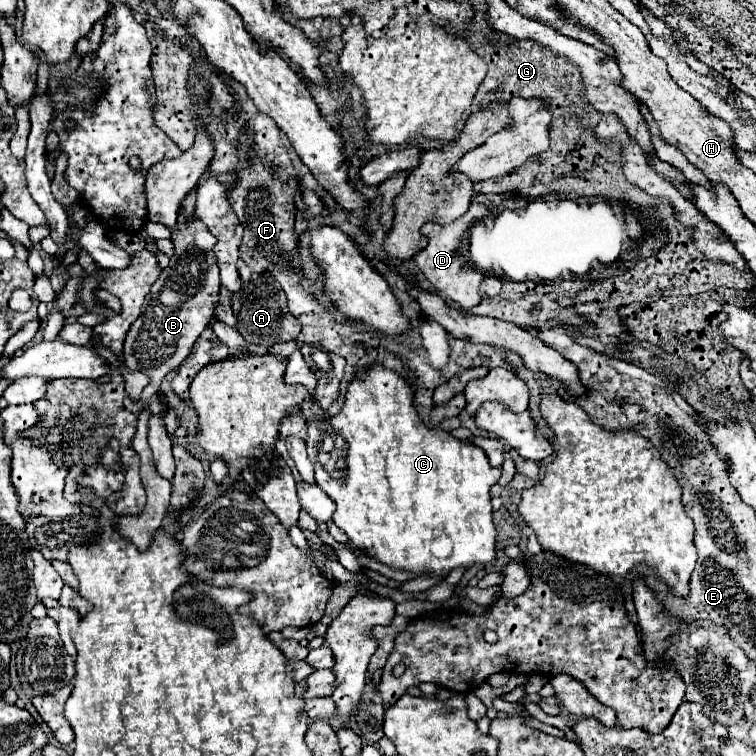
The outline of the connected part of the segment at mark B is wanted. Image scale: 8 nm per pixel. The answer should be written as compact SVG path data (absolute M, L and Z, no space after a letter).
M194 219L182 231L172 231L172 241L174 255L170 257L170 265L162 269L162 275L152 285L140 317L132 323L124 339L124 363L132 369L146 371L150 377L150 385L142 393L144 403L158 393L164 377L188 357L192 345L208 327L220 299L220 269L212 251L216 237L210 229Z

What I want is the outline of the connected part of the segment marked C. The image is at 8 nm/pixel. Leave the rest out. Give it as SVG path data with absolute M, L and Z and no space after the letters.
M374 363L368 369L356 369L354 379L348 385L348 393L346 393L346 403L342 407L342 411L334 417L320 417L310 421L308 427L308 437L306 437L306 449L308 449L308 457L316 469L316 483L320 485L320 489L324 489L324 493L328 493L334 501L336 501L336 511L334 511L334 523L346 531L346 535L352 539L352 543L356 547L364 547L366 555L394 567L394 569L408 569L414 575L448 575L452 569L456 567L470 567L474 563L492 563L496 559L496 527L492 523L492 503L490 503L490 487L494 483L498 483L502 471L492 467L488 463L486 453L472 445L470 441L460 441L456 439L450 431L440 429L440 427L430 427L426 425L416 407L414 407L414 389L410 387L408 379L404 379L402 375L398 375L392 369L386 369L382 363Z

